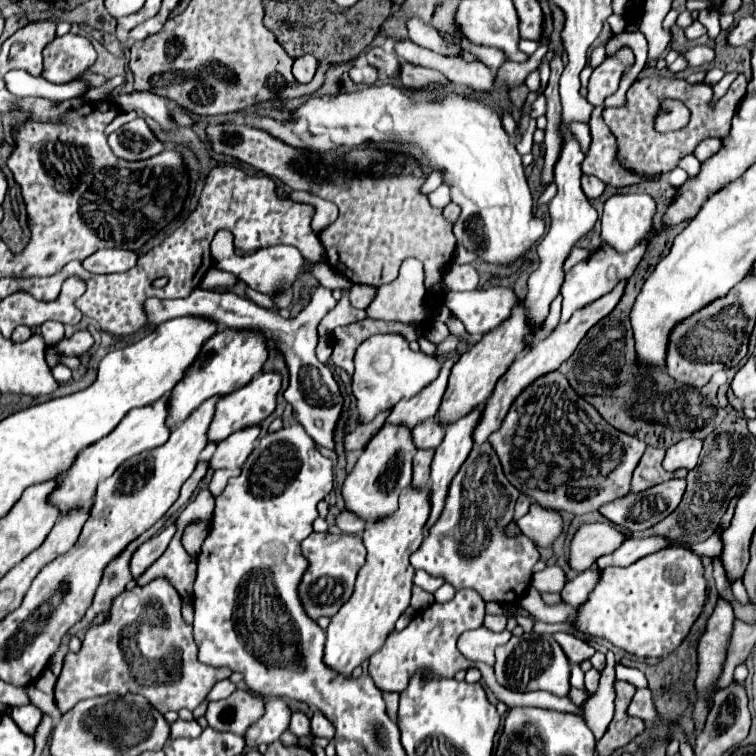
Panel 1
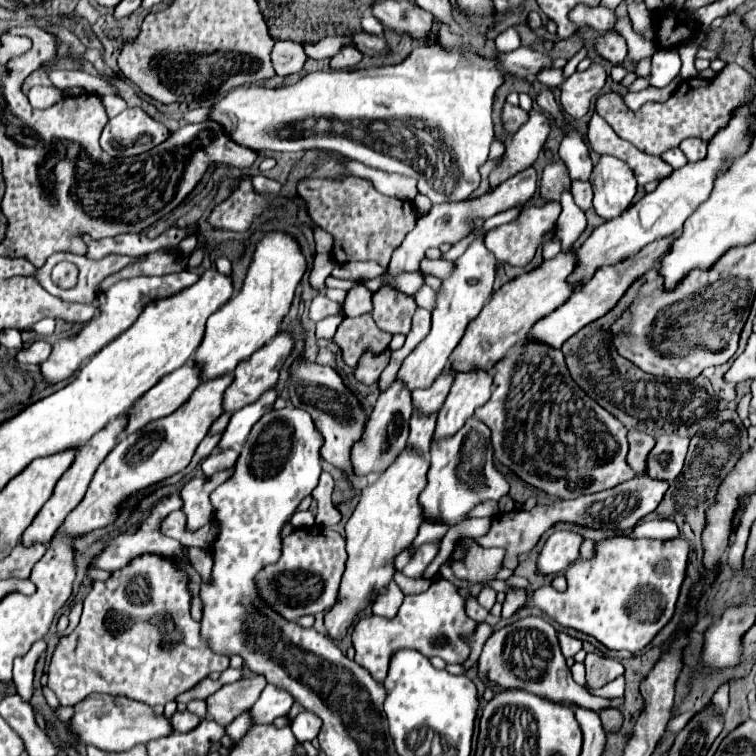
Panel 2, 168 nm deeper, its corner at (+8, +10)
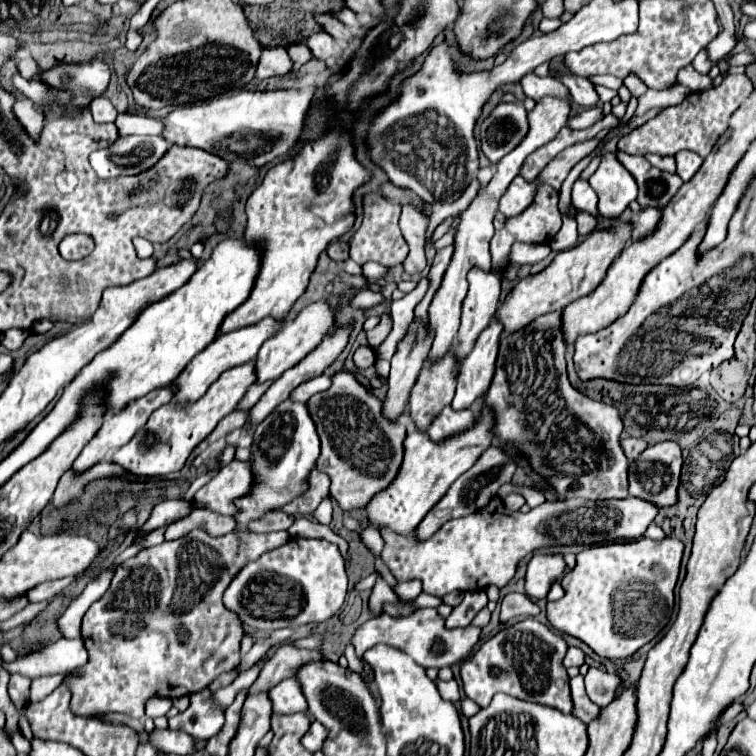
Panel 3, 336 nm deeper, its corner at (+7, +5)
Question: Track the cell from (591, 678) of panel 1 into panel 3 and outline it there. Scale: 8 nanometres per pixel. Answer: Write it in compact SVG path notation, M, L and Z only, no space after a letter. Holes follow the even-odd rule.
M576 675L574 679L570 679L570 687L572 687L572 699L574 699L574 715L588 725L600 715L600 707L590 703L582 675Z

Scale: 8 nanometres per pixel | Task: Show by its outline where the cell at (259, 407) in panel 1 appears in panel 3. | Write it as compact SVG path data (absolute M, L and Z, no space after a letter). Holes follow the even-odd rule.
M318 301L318 303L312 303L310 307L302 309L294 321L280 327L258 351L258 357L256 357L256 383L276 381L284 371L288 371L298 361L302 361L322 341L322 337L326 335L326 331L334 323L334 313L336 311L332 311L326 301Z

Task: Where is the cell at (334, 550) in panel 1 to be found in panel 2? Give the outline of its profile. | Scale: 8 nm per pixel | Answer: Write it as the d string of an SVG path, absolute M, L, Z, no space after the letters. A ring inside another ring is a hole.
M323 526L293 530L281 544L281 558L257 574L255 586L259 590L259 598L291 622L307 614L315 616L319 612L327 612L337 600L345 562L345 538L339 532Z

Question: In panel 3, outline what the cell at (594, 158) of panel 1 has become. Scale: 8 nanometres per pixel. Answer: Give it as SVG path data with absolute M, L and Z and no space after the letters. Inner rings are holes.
M624 151L616 153L618 161L634 175L640 193L638 193L638 203L640 207L662 207L666 205L676 191L682 187L682 179L678 179L676 173L660 171L658 167L650 165L644 157L638 155L626 155Z

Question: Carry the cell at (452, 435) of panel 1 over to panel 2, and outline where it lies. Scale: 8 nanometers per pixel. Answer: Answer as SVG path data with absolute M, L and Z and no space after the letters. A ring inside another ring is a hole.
M469 370L459 372L457 382L453 382L453 390L443 402L437 414L437 430L435 438L447 438L455 434L467 418L473 416L477 406L483 406L493 392L493 374L487 370Z

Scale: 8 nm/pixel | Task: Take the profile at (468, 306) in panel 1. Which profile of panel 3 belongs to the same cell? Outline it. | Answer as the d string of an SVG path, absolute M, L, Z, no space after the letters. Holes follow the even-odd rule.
M366 263L364 267L364 275L366 277L370 277L370 279L380 279L380 277L386 277L388 275L388 267L384 267L384 265L380 265L380 263Z

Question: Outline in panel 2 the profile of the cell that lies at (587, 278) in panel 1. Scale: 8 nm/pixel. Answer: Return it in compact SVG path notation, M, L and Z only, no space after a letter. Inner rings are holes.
M741 110L741 114L735 114L733 122L729 122L725 130L719 130L717 138L713 138L713 142L709 144L705 160L673 170L669 178L659 182L655 192L645 194L639 202L635 202L629 210L625 210L625 214L595 228L591 236L585 240L585 244L577 250L579 262L573 276L569 276L569 280L587 282L599 266L621 262L623 258L637 254L643 246L647 246L653 240L671 236L675 232L679 234L683 228L683 222L697 210L701 202L705 202L705 198L709 198L715 178L721 172L725 172L749 148L749 142L751 142L749 122L753 122L753 118L745 118L745 110Z

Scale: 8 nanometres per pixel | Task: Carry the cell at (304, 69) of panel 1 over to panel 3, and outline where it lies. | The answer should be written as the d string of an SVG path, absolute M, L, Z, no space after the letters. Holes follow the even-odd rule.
M284 47L262 49L256 77L268 79L268 77L276 77L276 75L288 75L292 69L294 69L294 61L290 59L290 55Z

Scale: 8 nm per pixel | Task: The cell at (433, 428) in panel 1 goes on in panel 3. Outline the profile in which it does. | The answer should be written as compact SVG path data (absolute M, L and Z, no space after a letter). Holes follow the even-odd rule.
M474 267L468 273L468 283L470 289L462 305L462 325L454 343L454 355L458 355L458 365L462 365L462 359L466 359L470 347L474 347L474 339L478 339L478 335L492 321L500 297L498 275L490 275Z

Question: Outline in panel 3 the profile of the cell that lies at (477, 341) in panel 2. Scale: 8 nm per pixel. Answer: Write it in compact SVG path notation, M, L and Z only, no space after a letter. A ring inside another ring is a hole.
M628 223L610 227L610 229L596 229L580 245L576 245L572 249L566 249L566 251L560 251L554 257L554 261L546 269L542 269L540 273L520 279L514 285L512 293L506 297L506 301L500 303L500 307L496 309L496 315L494 315L494 319L498 319L504 325L502 339L506 335L512 335L520 327L526 327L526 323L534 321L538 315L546 315L546 313L552 313L552 311L562 311L566 305L570 305L578 297L584 297L584 295L592 293L598 287L598 283L604 279L604 275L606 275L610 263L614 261L614 257L630 241L630 237L632 237L632 231L630 231Z

